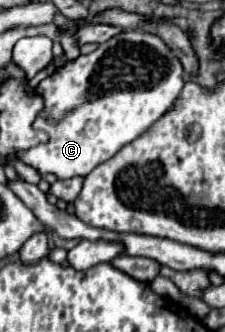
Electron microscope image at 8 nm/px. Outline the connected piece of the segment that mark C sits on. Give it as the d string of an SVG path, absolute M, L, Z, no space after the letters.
M143 30L119 32L95 52L67 60L39 82L35 92L43 96L43 110L33 128L47 132L49 142L19 150L17 158L41 176L55 174L61 180L85 176L161 118L181 94L183 84L183 66L159 36Z

